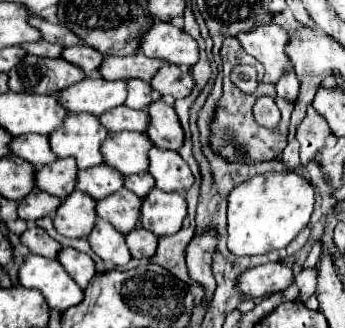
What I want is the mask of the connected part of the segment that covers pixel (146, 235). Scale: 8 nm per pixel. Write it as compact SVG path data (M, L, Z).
M136 226L134 230L130 230L126 234L126 244L130 248L132 258L150 258L156 252L158 238L154 234L150 234L146 228Z

